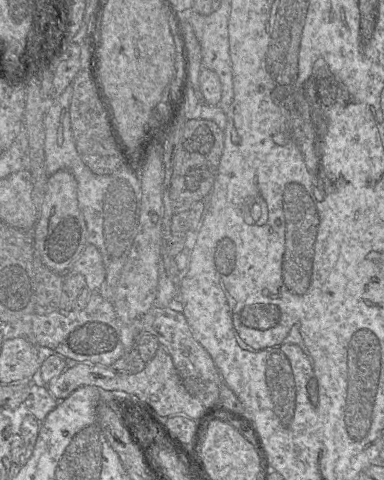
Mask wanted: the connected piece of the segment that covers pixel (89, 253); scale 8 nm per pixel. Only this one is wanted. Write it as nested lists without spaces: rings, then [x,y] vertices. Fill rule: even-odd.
[[[88,244],[72,264],[70,272],[83,275],[86,288],[92,293],[99,293],[106,276],[99,250],[94,245]]]

